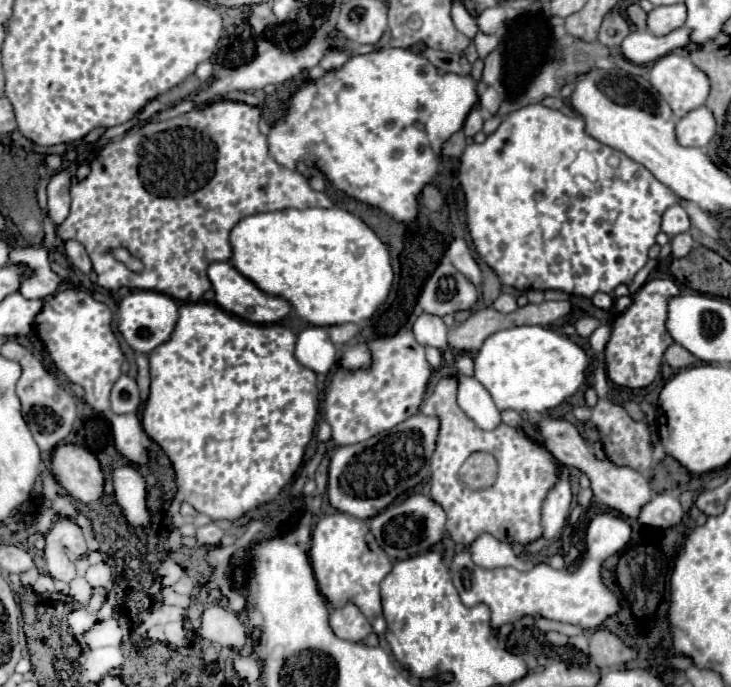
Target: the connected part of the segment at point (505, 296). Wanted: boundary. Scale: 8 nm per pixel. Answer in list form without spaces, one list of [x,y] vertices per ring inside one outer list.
[[[501,293],[501,295],[493,301],[491,307],[497,309],[497,311],[501,311],[501,313],[511,313],[511,311],[517,309],[517,303],[515,303],[515,297],[513,297],[513,295],[509,295],[509,293]]]

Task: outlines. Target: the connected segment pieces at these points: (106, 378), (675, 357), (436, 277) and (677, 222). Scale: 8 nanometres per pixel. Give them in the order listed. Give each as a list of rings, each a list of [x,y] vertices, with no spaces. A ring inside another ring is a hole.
[[[61,291],[47,299],[47,307],[35,319],[35,333],[43,341],[57,369],[85,389],[85,403],[99,415],[109,411],[109,393],[121,375],[123,351],[113,331],[111,309],[87,291]]]
[[[673,343],[673,345],[667,347],[667,351],[665,351],[665,361],[667,361],[673,369],[685,369],[685,367],[691,367],[691,365],[697,363],[697,359],[695,359],[687,349],[683,349],[683,347],[677,345],[677,343]]]
[[[443,259],[425,283],[419,303],[425,313],[443,317],[471,309],[477,301],[477,295],[477,287],[469,283],[447,259]]]
[[[679,203],[671,205],[671,207],[663,213],[661,229],[663,229],[663,233],[667,233],[669,237],[671,237],[671,235],[677,235],[677,233],[683,233],[683,231],[689,231],[689,215],[685,213],[685,209],[683,209]]]

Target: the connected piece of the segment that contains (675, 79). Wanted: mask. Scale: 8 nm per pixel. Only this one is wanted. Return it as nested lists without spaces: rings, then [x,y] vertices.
[[[669,53],[657,59],[651,65],[649,81],[671,103],[677,119],[701,107],[709,97],[709,77],[681,53]]]

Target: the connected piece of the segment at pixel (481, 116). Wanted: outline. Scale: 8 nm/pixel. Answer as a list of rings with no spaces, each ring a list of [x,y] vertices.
[[[473,109],[467,119],[465,119],[465,125],[463,125],[463,133],[467,137],[473,137],[475,133],[479,133],[483,129],[483,121],[485,121],[485,113],[481,109]]]

